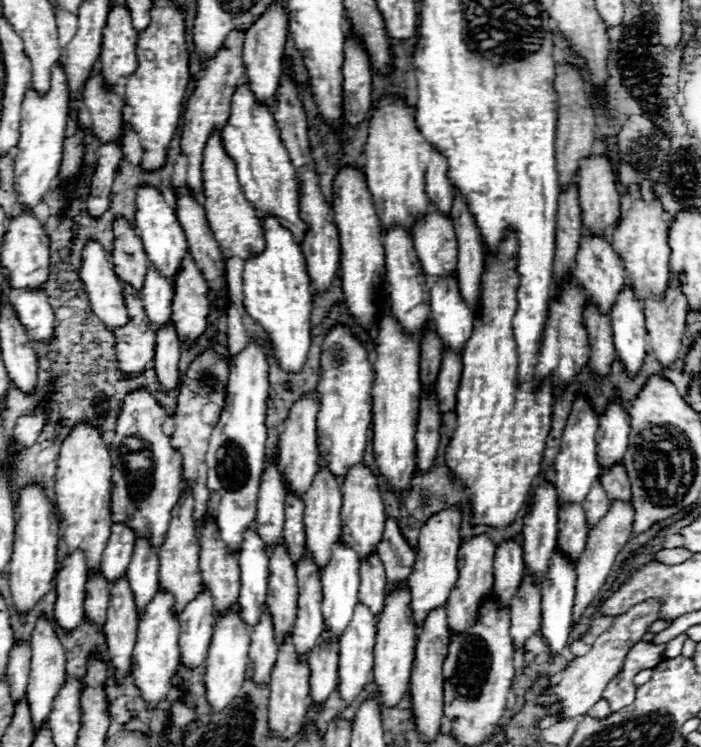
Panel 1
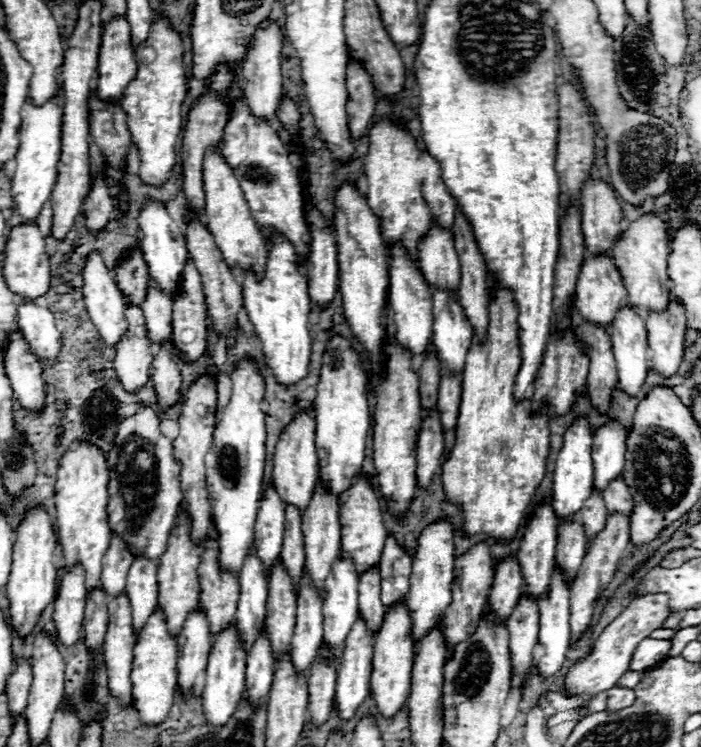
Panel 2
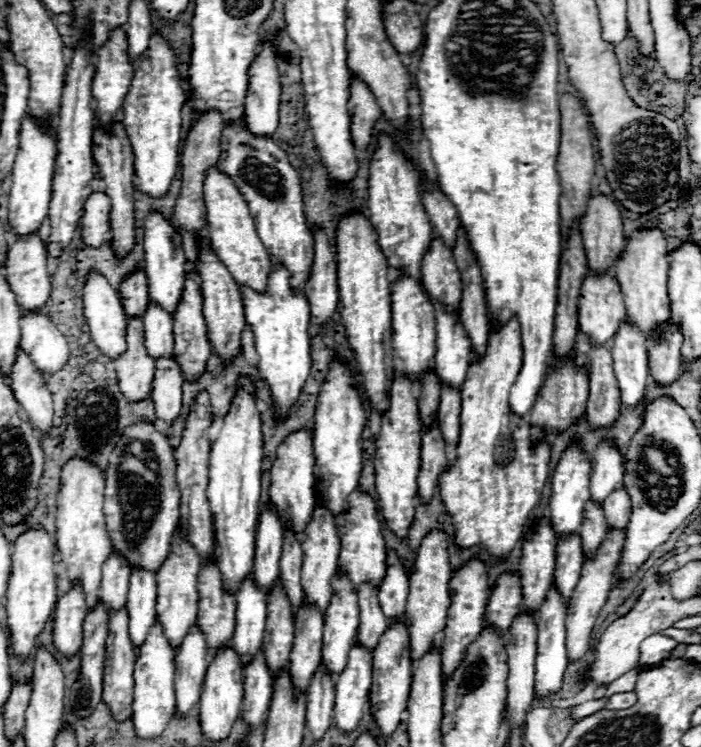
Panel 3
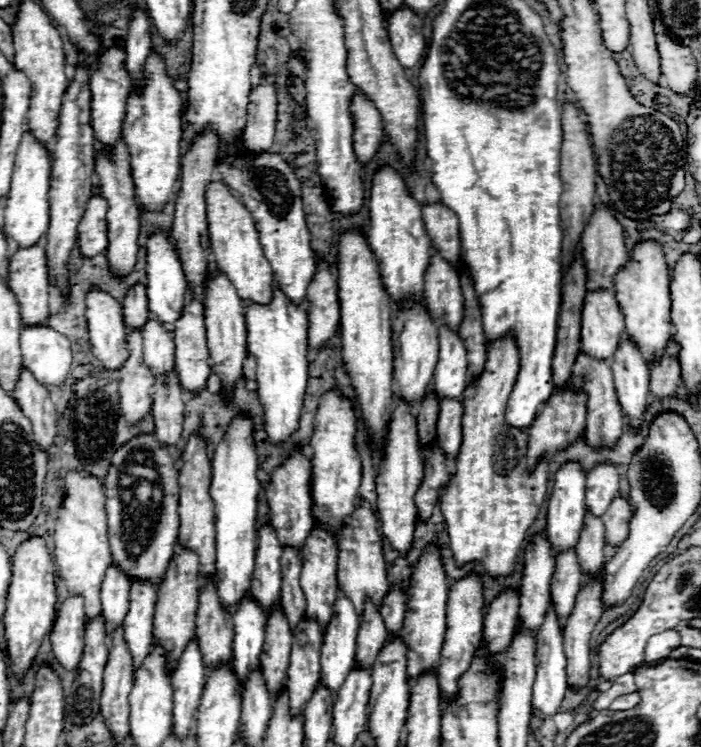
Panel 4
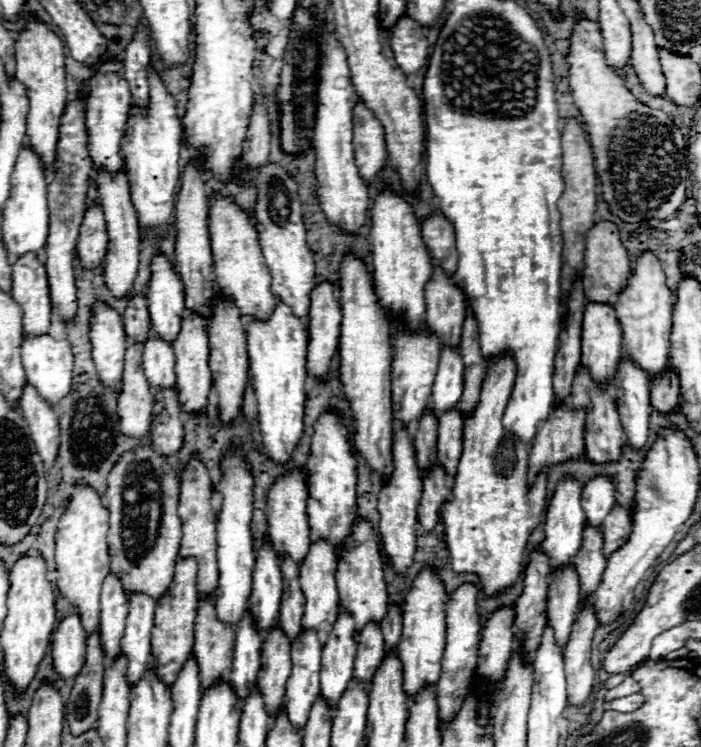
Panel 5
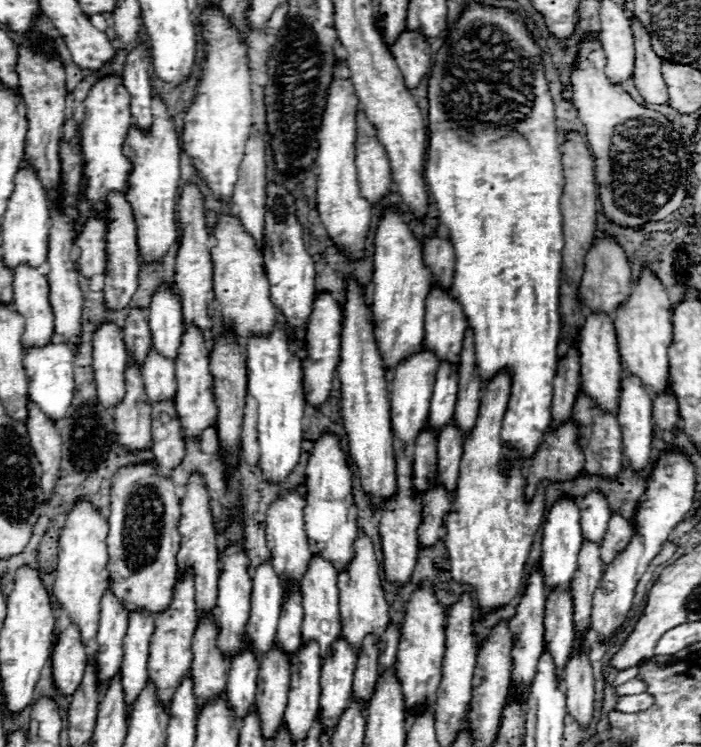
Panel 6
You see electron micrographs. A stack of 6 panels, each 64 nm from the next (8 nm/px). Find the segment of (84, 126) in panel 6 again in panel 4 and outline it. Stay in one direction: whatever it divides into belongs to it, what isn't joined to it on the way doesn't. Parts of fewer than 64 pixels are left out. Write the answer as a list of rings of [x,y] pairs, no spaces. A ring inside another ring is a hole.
[[[114,44],[106,48],[98,56],[98,68],[92,72],[90,78],[90,92],[92,92],[92,128],[94,128],[94,138],[100,144],[114,144],[120,134],[122,134],[122,120],[126,114],[126,100],[132,92],[132,82],[130,74],[124,66],[126,60],[126,48],[122,44]]]

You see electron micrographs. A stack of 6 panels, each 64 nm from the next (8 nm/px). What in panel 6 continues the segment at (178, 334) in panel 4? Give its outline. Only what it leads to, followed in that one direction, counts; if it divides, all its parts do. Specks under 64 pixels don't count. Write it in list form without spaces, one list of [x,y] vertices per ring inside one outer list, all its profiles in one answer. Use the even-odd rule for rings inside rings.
[[[186,324],[182,334],[182,344],[178,348],[176,356],[176,410],[182,420],[184,436],[198,436],[204,428],[214,424],[216,420],[216,404],[214,404],[214,390],[212,390],[212,376],[210,376],[210,360],[208,360],[208,348],[202,332],[196,328],[196,324]]]

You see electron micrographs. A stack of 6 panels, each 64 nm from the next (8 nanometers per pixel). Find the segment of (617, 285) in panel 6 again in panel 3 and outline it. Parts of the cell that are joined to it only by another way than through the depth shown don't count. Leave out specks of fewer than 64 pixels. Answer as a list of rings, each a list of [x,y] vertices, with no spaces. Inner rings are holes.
[[[590,194],[586,214],[580,222],[588,266],[592,270],[612,268],[626,240],[618,204],[604,194]]]

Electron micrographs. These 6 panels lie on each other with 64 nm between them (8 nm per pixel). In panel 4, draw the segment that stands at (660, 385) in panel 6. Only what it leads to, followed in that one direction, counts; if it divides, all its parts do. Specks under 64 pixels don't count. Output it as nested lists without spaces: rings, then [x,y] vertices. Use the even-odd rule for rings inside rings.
[[[644,240],[634,246],[630,252],[630,260],[626,268],[622,268],[616,276],[616,298],[624,314],[626,334],[638,342],[644,356],[650,358],[654,354],[662,354],[670,340],[670,274],[664,260],[664,252],[660,242]]]

